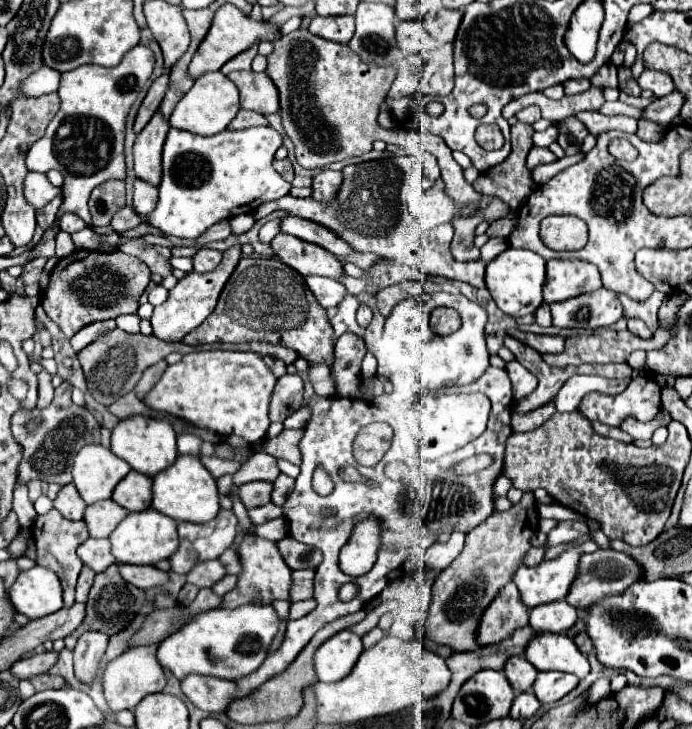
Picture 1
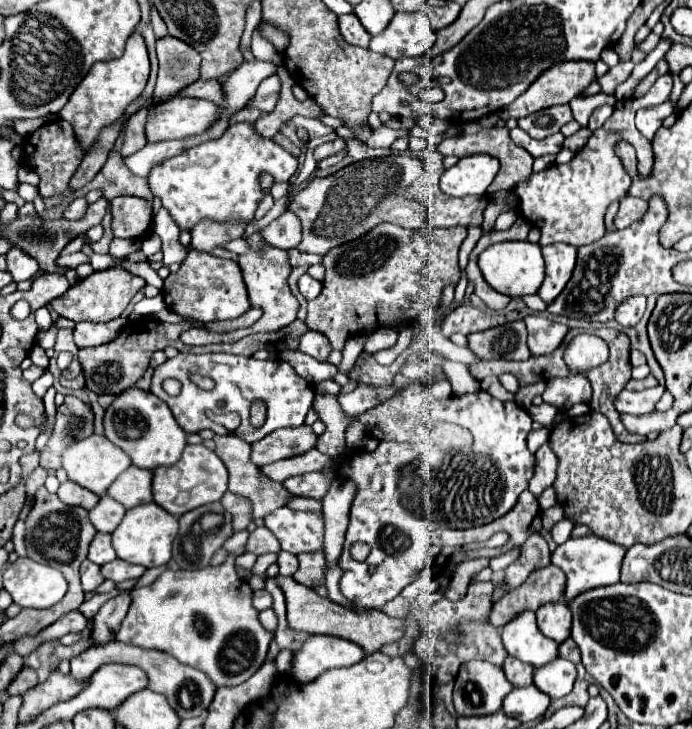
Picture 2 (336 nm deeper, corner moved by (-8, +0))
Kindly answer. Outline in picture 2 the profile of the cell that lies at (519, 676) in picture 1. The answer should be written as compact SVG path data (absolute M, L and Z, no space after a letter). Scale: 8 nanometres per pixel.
M507 656L505 662L503 662L503 672L507 676L507 680L515 686L515 688L521 688L521 686L531 686L533 684L533 672L535 668L517 660L515 656Z

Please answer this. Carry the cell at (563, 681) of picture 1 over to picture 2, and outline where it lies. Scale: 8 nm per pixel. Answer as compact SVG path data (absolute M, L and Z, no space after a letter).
M557 658L549 664L545 664L543 668L535 670L535 686L545 692L551 700L555 698L563 698L573 690L573 682L577 678L577 670L575 664L563 658Z

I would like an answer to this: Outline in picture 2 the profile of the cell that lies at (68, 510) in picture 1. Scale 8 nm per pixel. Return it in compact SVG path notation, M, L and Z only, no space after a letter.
M71 480L63 482L57 490L57 496L63 504L69 504L69 506L81 506L85 510L91 510L97 502L99 502L99 496L93 494L93 492L87 492L85 488L73 484Z

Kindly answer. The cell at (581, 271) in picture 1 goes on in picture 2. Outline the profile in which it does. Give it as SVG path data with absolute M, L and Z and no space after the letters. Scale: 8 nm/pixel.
M551 244L543 248L543 258L545 258L545 280L539 288L539 296L551 304L565 284L569 282L575 262L577 262L577 248L571 244Z

